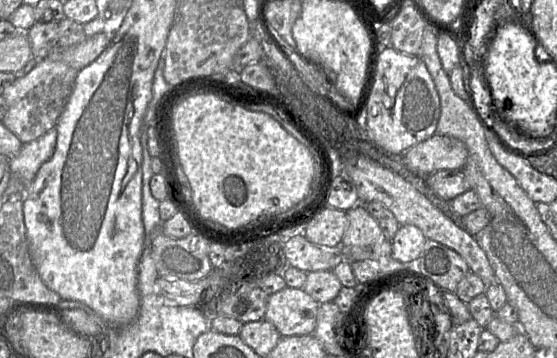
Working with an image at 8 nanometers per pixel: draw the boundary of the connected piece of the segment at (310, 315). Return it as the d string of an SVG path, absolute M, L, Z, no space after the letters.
M285 287L269 295L264 320L272 323L282 337L313 334L319 304L303 289Z

